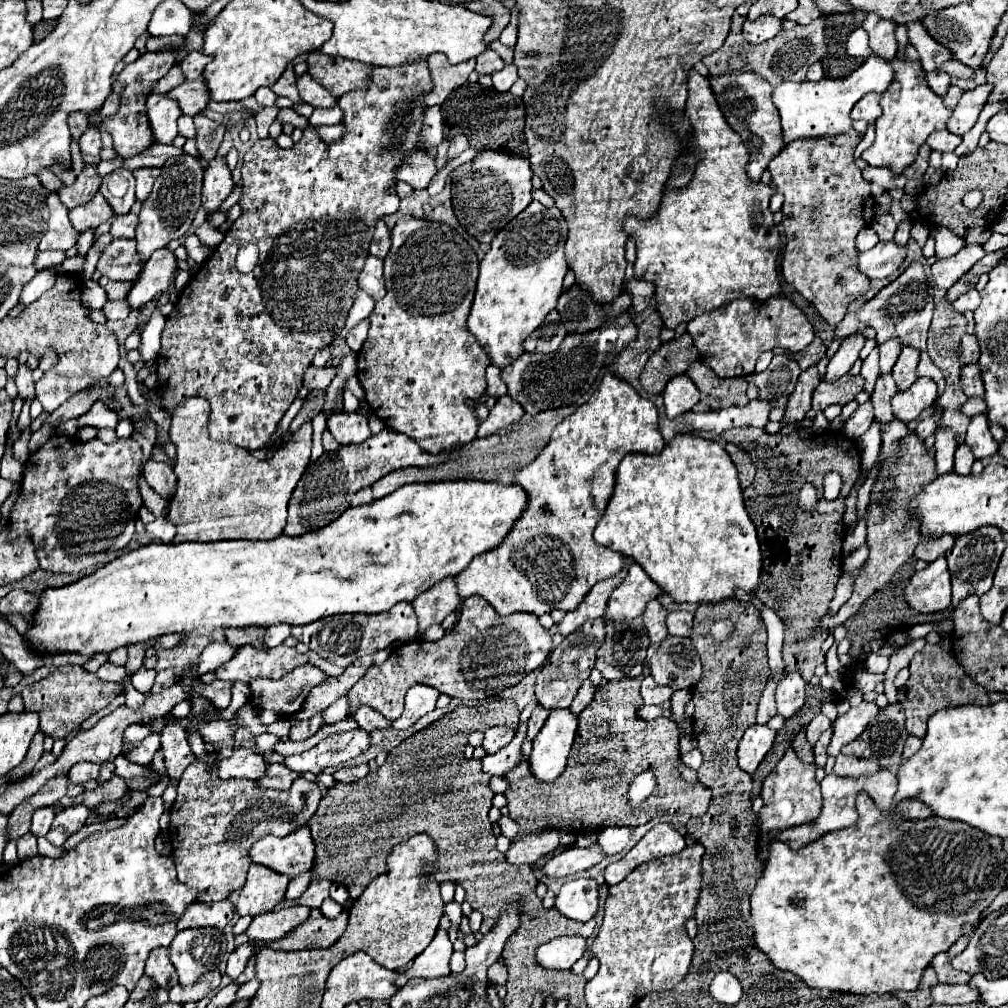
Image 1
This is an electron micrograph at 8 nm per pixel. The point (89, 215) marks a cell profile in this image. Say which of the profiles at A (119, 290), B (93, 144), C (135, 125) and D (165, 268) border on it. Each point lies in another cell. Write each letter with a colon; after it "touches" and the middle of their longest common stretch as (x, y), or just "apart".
A: apart
B: apart
C: apart
D: apart

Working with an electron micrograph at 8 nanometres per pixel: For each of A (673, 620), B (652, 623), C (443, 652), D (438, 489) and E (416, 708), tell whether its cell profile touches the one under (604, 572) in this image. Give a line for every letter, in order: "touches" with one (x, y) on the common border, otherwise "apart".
A: apart
B: apart
C: touches (495, 609)
D: touches (509, 531)
E: apart

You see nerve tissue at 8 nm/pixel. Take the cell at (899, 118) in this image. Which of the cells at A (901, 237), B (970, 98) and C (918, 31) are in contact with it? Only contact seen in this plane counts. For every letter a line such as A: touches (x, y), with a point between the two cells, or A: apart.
A: apart
B: touches (949, 119)
C: touches (922, 66)

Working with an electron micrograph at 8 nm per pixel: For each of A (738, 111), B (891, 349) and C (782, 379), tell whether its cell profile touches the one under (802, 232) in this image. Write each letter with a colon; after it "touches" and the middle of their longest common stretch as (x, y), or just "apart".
A: touches (775, 157)
B: apart
C: apart

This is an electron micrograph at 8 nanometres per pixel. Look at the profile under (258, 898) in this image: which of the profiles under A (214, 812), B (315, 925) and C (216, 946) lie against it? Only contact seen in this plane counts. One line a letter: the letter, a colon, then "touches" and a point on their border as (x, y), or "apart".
A: touches (246, 874)
B: apart
C: apart

